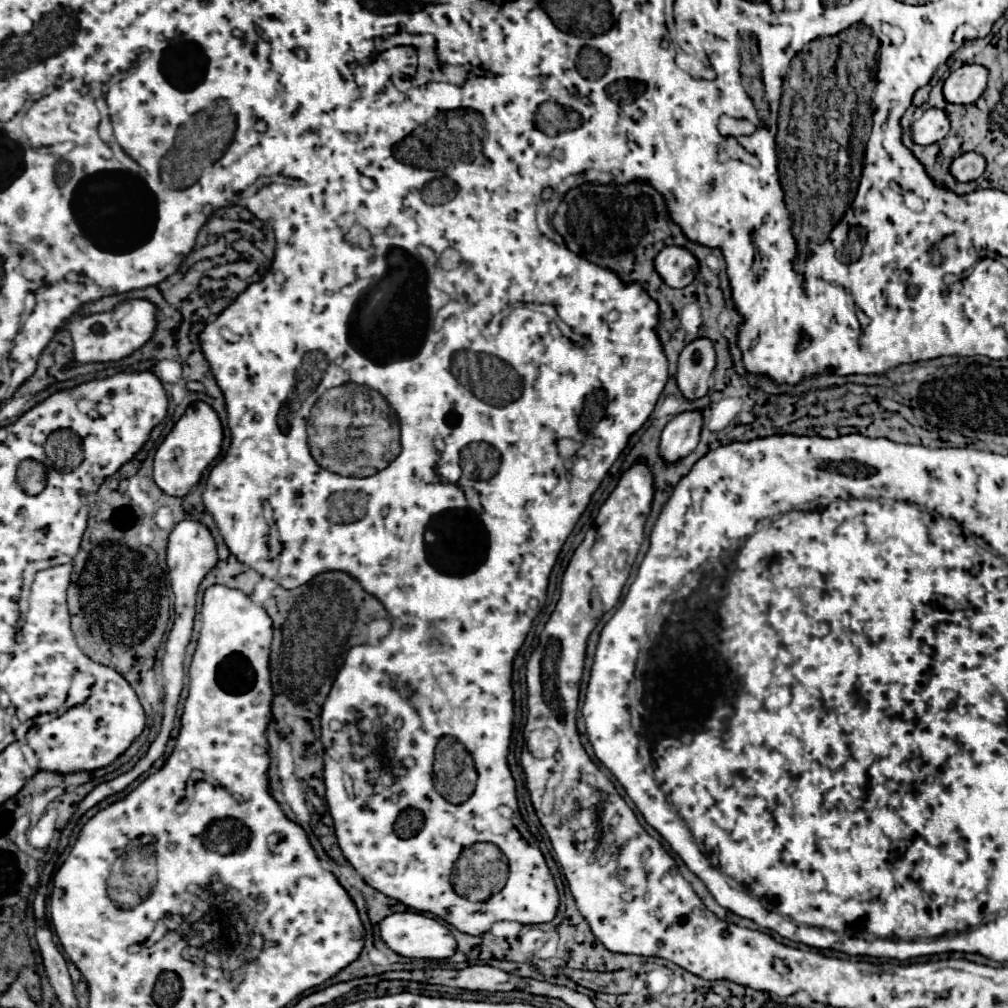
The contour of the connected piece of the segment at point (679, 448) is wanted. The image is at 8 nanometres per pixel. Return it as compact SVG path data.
M684 411L676 415L662 431L660 455L666 461L678 461L692 453L700 441L702 411Z

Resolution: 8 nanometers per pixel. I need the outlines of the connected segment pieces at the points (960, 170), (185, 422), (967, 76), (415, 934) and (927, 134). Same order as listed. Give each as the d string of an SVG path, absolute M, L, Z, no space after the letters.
M970 151L970 153L964 153L960 155L958 159L954 159L952 163L952 175L958 179L958 181L972 181L972 179L978 179L986 169L986 159L982 159L982 155Z
M204 401L192 403L174 429L168 433L164 443L158 447L154 457L154 481L156 485L174 497L188 495L202 479L206 467L220 455L222 449L222 423L218 413Z
M966 63L952 71L944 83L944 97L950 103L968 105L974 103L986 89L988 71L978 63Z
M394 913L380 923L380 935L392 951L410 959L439 960L456 953L456 939L452 937L452 933L442 923L424 913Z
M926 109L920 119L912 123L912 137L920 145L932 145L946 137L950 131L950 119L942 109Z

